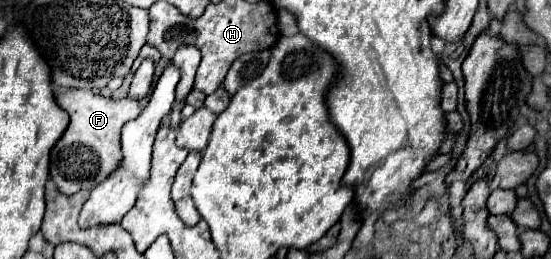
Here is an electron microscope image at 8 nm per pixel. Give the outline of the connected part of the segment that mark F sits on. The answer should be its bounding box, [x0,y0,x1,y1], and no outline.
[49,89,141,195]

